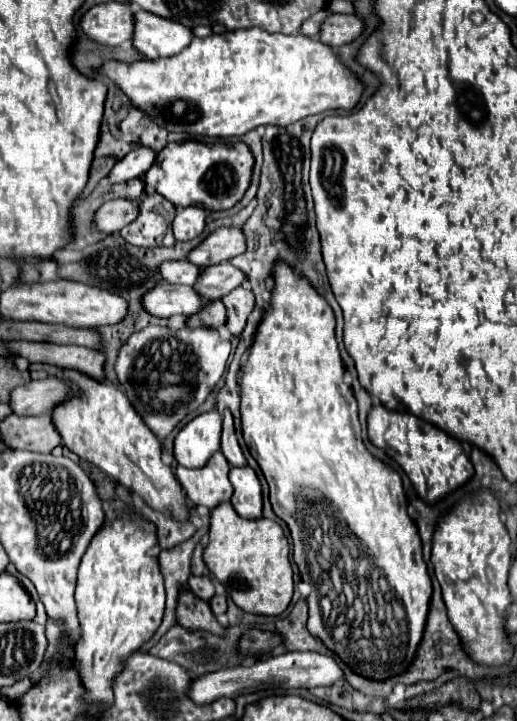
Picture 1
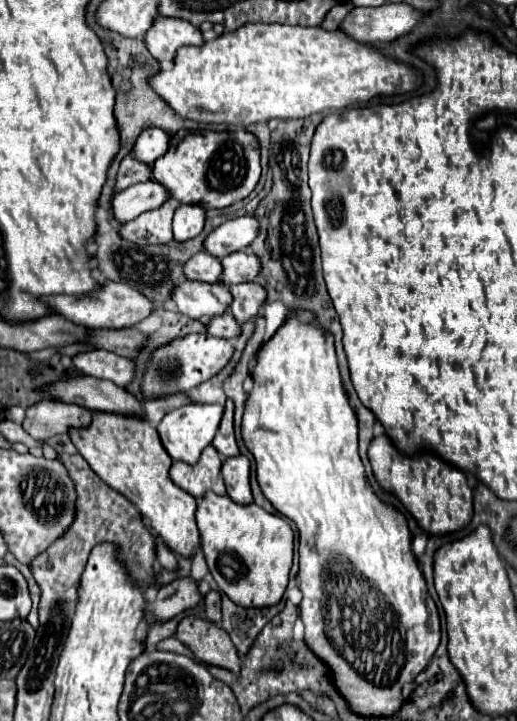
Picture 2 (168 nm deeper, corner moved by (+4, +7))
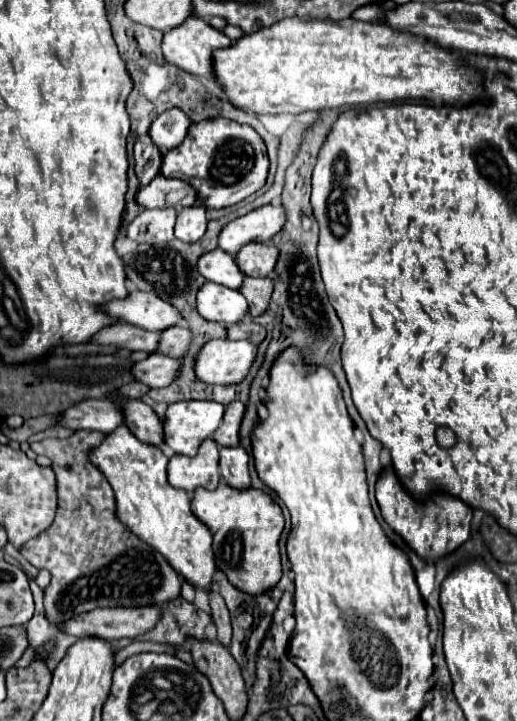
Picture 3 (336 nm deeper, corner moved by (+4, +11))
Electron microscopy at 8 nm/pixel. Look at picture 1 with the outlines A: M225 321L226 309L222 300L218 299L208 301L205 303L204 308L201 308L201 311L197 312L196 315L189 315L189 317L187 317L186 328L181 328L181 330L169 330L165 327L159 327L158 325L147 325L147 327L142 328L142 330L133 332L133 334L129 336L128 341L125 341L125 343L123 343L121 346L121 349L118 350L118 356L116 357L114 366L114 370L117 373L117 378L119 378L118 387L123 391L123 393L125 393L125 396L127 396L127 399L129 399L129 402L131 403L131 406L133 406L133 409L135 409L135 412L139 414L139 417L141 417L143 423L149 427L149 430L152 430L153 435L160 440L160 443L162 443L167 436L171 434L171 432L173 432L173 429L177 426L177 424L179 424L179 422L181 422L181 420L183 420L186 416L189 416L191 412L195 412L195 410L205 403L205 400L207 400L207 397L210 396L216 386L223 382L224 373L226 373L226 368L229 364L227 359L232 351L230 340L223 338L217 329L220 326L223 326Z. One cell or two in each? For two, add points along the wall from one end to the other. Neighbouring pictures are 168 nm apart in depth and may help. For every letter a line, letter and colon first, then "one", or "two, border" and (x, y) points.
A: two, border (187, 327), (205, 325), (216, 329)

